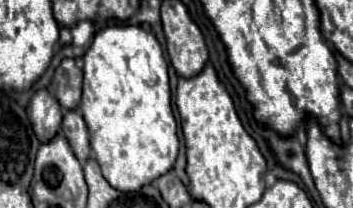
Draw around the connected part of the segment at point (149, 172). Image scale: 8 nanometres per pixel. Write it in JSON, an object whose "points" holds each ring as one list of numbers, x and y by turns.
{"points":[[107,25,97,31,91,47,83,55,83,97,81,113,91,133,91,145,95,159,101,165,103,177,121,191,137,191,141,185,155,181,167,173,179,153,177,121,171,109,169,65,163,57,163,49,153,31,145,31,141,25]]}

